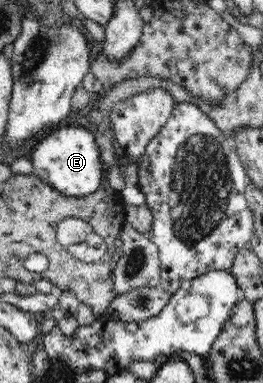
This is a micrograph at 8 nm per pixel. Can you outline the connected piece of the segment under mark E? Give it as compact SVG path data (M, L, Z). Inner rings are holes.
M73 122L65 127L57 127L55 132L41 138L30 159L33 161L33 174L67 196L88 196L97 192L103 182L103 166L96 137Z

